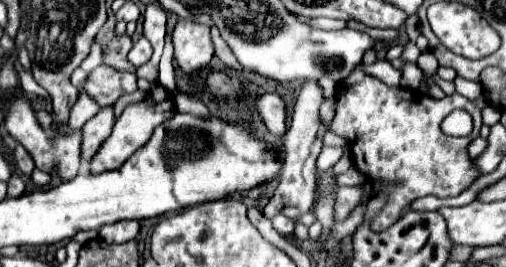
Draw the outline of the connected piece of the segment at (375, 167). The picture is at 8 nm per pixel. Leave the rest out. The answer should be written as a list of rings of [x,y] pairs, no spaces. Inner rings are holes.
[[[353,71],[345,81],[341,81],[331,131],[349,141],[355,167],[369,179],[401,181],[399,185],[383,189],[383,193],[389,195],[389,205],[373,219],[375,233],[381,233],[397,223],[403,209],[411,201],[427,195],[453,197],[477,179],[477,169],[473,169],[467,145],[479,135],[483,109],[485,97],[469,101],[453,93],[443,99],[433,99],[421,91],[389,87],[363,71]],[[455,109],[465,109],[473,117],[471,135],[449,137],[441,131],[441,121]]]

